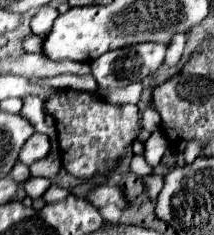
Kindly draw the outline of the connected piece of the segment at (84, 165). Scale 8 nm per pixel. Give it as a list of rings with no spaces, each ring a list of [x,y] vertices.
[[[57,91],[45,101],[45,111],[55,119],[62,166],[79,179],[105,175],[111,165],[117,165],[125,149],[137,141],[141,133],[137,105],[111,105],[83,91]]]

